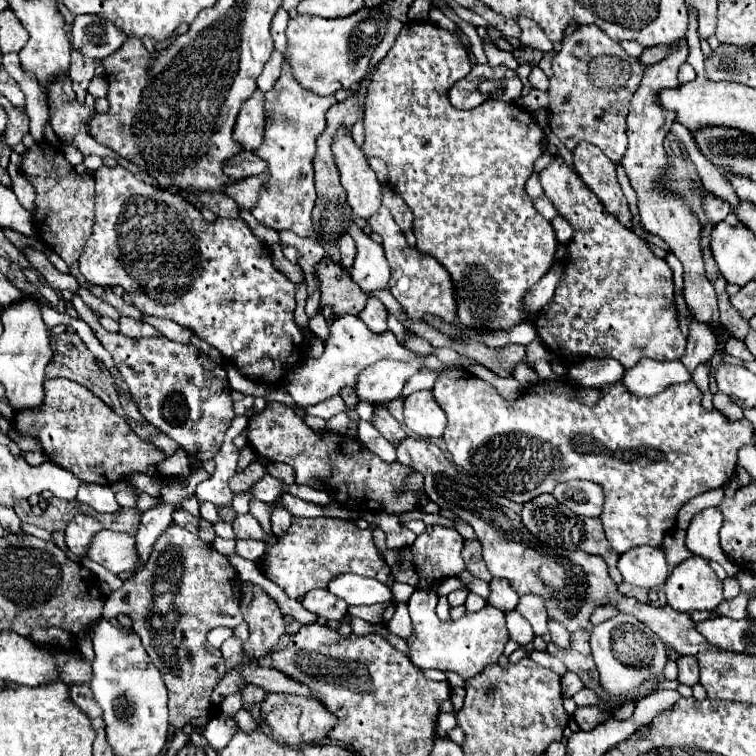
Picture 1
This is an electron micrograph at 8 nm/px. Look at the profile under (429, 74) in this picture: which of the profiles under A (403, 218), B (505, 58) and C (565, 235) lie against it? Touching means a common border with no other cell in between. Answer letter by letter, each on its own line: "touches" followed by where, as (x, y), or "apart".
A: touches (404, 203)
B: apart
C: touches (554, 232)

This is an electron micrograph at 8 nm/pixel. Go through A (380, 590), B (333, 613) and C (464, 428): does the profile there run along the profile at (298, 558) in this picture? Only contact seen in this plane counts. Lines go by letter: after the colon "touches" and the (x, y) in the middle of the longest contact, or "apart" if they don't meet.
A: touches (358, 575)
B: touches (311, 590)
C: apart

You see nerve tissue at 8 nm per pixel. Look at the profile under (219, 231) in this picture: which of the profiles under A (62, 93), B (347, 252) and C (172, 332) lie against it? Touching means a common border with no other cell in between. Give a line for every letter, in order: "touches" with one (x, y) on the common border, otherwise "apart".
A: touches (138, 175)
B: apart
C: touches (171, 320)

